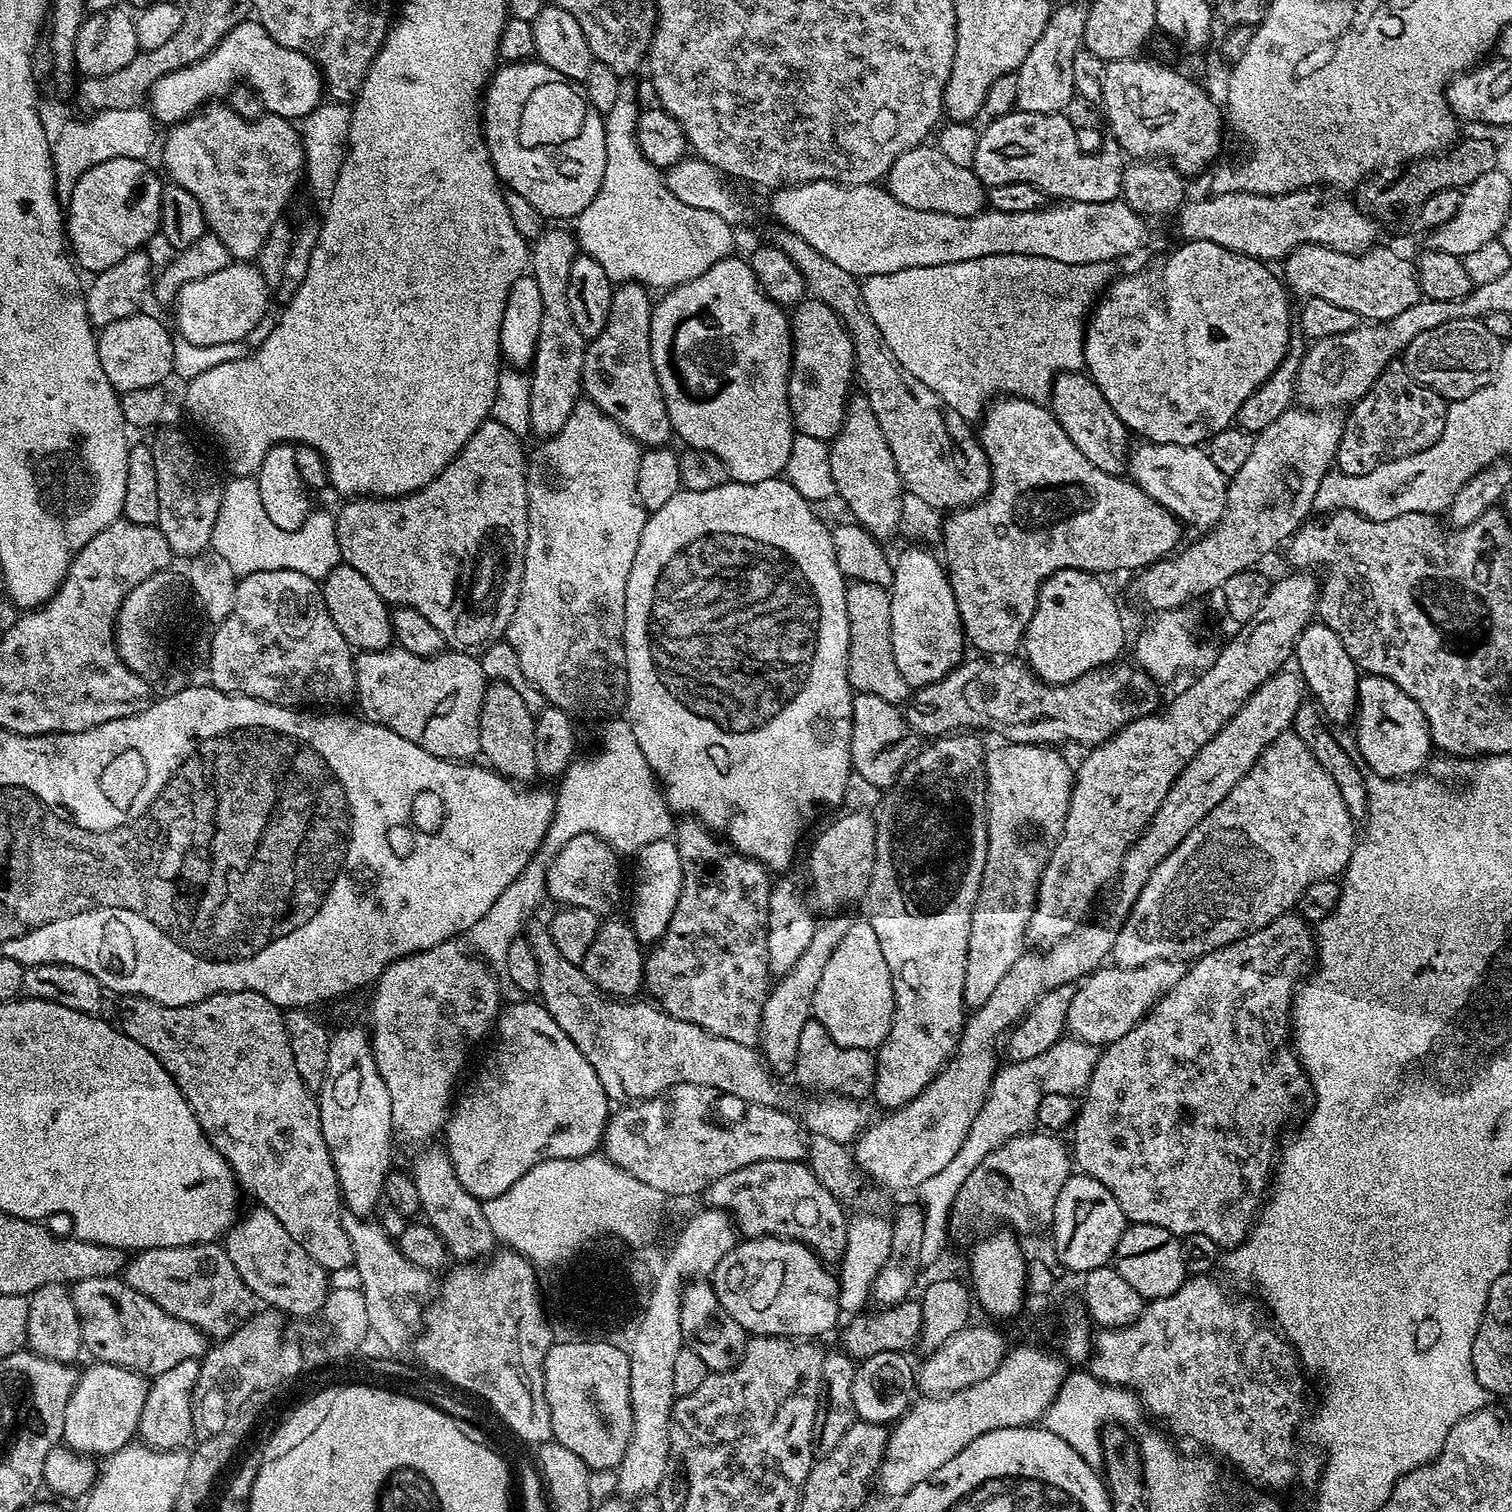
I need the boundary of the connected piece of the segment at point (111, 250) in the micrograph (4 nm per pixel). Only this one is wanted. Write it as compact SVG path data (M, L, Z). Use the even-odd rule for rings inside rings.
M110 158L109 161L100 162L82 174L77 181L77 186L66 202L66 240L70 245L70 252L75 263L85 273L88 271L89 274L95 274L114 266L114 262L122 262L122 258L126 258L126 254L141 251L145 247L144 243L152 235L160 232L160 215L164 209L162 190L165 181L159 180L155 170L148 164L150 163L143 159Z

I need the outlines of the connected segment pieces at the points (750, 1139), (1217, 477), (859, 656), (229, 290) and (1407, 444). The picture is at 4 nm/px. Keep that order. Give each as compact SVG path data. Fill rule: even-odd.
M679 1084L652 1096L649 1100L637 1100L625 1103L611 1113L608 1124L604 1127L602 1141L603 1155L613 1160L618 1166L634 1178L646 1182L646 1186L654 1186L654 1190L662 1190L665 1198L672 1196L696 1196L707 1193L708 1187L718 1178L730 1174L734 1170L742 1170L742 1166L750 1166L763 1160L799 1160L808 1155L809 1133L801 1121L791 1111L782 1108L767 1108L761 1104L749 1104L743 1110L744 1117L737 1124L723 1128L712 1121L712 1103L718 1099L715 1088L707 1088L701 1084Z
M1140 442L1140 445L1131 449L1128 456L1128 467L1126 469L1127 475L1130 477L1133 484L1137 484L1142 491L1150 494L1150 498L1154 498L1154 502L1158 502L1162 507L1167 508L1177 520L1183 522L1185 525L1193 524L1199 530L1211 530L1219 524L1220 519L1224 516L1224 507L1226 506L1226 494L1228 493L1229 477L1222 474L1222 470L1218 470L1218 466L1214 466L1214 462L1210 462L1207 451L1203 447L1191 444L1190 446L1178 446L1177 444L1154 444L1151 442Z
M852 582L845 587L846 622L850 622L848 647L848 681L853 693L874 694L886 702L903 705L910 695L910 685L902 678L898 662L894 662L892 641L892 601L888 588L879 588L870 582Z
M233 262L226 266L226 270L206 274L206 278L198 278L182 286L174 301L175 331L179 339L194 342L196 346L218 346L247 341L250 330L269 311L268 295L269 286L255 263Z
M1403 366L1385 368L1374 386L1370 386L1368 393L1351 405L1345 415L1335 467L1351 476L1370 474L1370 470L1378 470L1378 466L1386 462L1394 462L1434 446L1434 442L1442 438L1442 430L1446 430L1448 405L1449 401L1422 386Z

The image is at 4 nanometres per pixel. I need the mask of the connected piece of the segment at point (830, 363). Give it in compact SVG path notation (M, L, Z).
M805 298L795 305L790 312L792 326L792 369L788 379L788 405L792 411L792 422L799 434L810 434L810 438L830 442L838 434L848 411L850 391L848 387L854 384L856 370L856 355L850 334L844 329L844 324L826 302L815 298Z

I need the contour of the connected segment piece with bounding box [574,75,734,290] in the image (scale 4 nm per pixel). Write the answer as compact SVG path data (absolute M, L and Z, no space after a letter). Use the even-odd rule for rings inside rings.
M635 75L620 77L618 99L609 112L603 113L606 174L602 174L602 186L594 202L590 202L590 206L586 206L586 210L582 210L582 214L575 217L574 235L579 251L602 262L602 270L606 270L613 282L637 282L652 290L667 290L706 274L706 270L710 270L714 262L733 255L734 228L718 214L710 214L710 210L694 210L694 206L678 202L678 198L674 198L674 194L670 194L670 190L664 185L655 166L646 162L646 158L638 150L636 119L640 117L642 104L636 101L636 79Z

